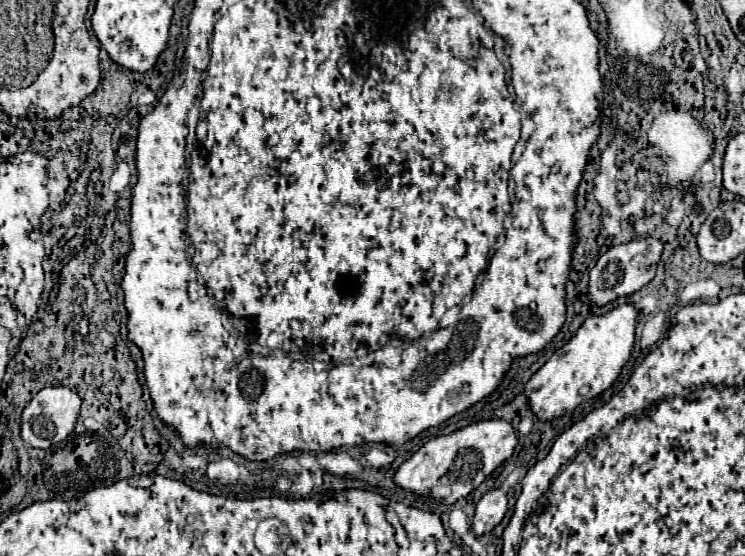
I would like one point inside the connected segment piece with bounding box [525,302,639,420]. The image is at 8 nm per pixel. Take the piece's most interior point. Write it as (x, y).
(590, 362)

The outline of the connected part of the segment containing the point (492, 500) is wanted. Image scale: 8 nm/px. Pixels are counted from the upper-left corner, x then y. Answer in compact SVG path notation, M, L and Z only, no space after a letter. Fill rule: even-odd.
M501 488L489 490L483 494L483 498L477 502L475 516L473 516L473 532L477 536L491 532L505 516L507 512L507 494Z

